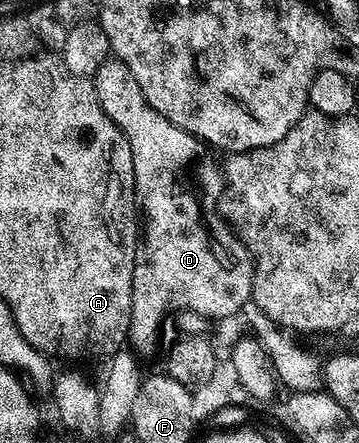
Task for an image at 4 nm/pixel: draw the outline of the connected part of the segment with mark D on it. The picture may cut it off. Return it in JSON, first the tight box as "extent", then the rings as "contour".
{"extent":[93,56,255,355],"contour":[[[114,56],[107,59],[101,68],[97,68],[93,79],[95,95],[109,120],[125,136],[129,152],[133,156],[133,176],[135,177],[135,196],[141,218],[147,223],[141,226],[141,245],[135,251],[133,268],[133,308],[131,309],[131,327],[127,333],[129,346],[136,355],[151,354],[159,342],[159,329],[163,326],[167,314],[177,315],[188,310],[200,313],[210,320],[231,318],[242,311],[251,302],[251,285],[255,267],[251,253],[228,227],[217,218],[217,203],[225,185],[220,167],[201,148],[198,138],[189,132],[177,128],[161,112],[157,112],[145,100],[141,84],[133,77],[133,72],[125,68],[121,59]]]}

